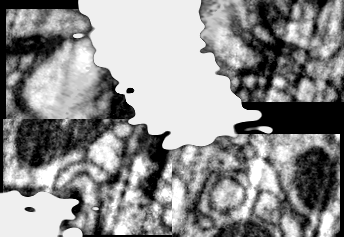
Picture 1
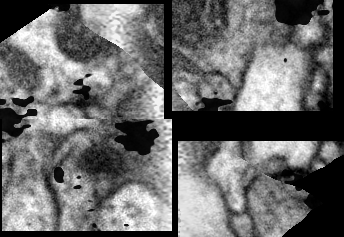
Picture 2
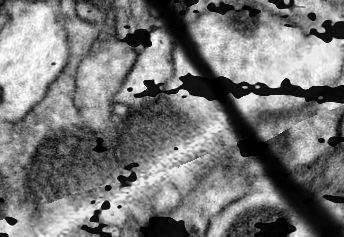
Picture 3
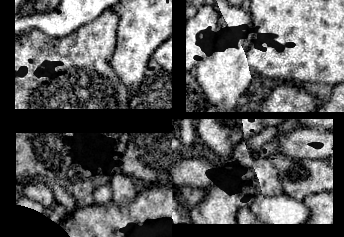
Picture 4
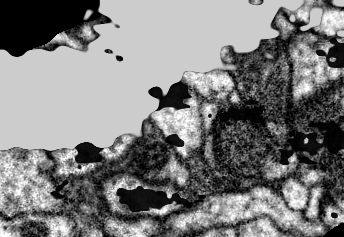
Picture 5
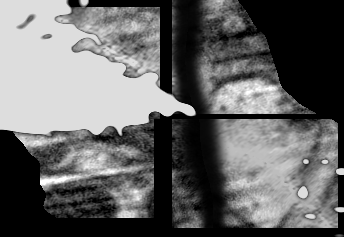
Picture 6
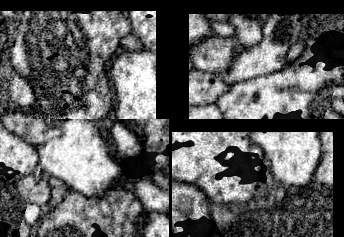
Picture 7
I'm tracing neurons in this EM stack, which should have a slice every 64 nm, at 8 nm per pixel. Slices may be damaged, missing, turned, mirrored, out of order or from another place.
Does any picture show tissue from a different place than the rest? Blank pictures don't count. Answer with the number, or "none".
1

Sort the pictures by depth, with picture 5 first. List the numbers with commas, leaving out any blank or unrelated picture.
5, 4, 3, 6, 2, 7

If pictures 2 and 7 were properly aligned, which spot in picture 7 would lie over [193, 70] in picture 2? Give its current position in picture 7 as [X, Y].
[36, 222]

